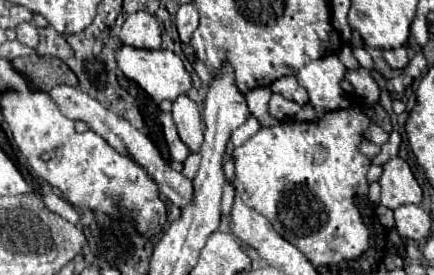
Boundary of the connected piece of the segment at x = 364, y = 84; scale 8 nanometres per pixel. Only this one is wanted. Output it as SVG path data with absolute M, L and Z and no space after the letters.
M357 67L357 69L347 69L345 71L345 79L353 85L355 93L359 97L363 97L367 103L375 103L381 95L381 87L375 81L373 73L365 67Z

